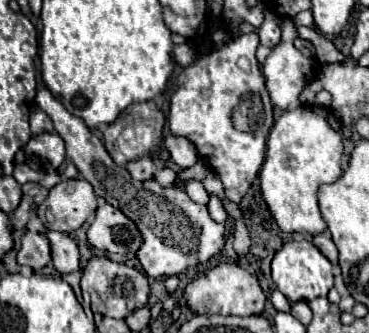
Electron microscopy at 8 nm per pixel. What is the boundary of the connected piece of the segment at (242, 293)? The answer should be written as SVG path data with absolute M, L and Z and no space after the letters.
M219 264L213 270L205 270L195 278L193 284L185 286L183 290L185 304L195 314L237 314L237 316L253 316L263 314L265 310L265 294L255 276L247 270L239 268L237 264Z

